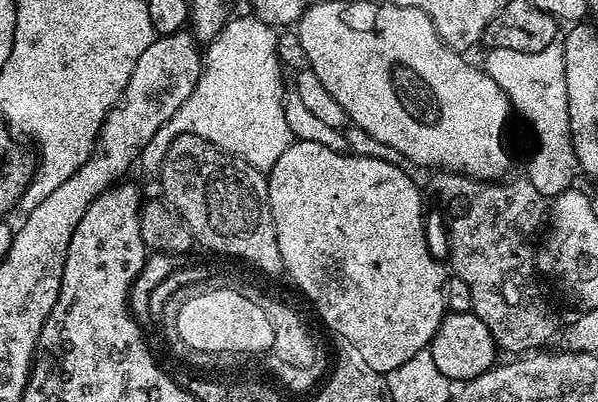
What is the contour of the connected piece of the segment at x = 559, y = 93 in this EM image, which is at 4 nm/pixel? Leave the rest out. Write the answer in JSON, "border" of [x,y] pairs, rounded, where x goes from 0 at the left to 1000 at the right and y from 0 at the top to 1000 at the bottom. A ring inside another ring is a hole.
{"border":[[[928,97],[910,117],[910,127],[849,127],[823,122],[811,134],[813,184],[846,229],[855,264],[893,318],[900,363],[886,391],[876,423],[878,438],[903,475],[903,485],[925,495],[945,470],[962,458],[960,430],[967,398],[960,383],[960,358],[953,343],[950,296],[950,206],[943,197],[943,117],[940,102]]]}

